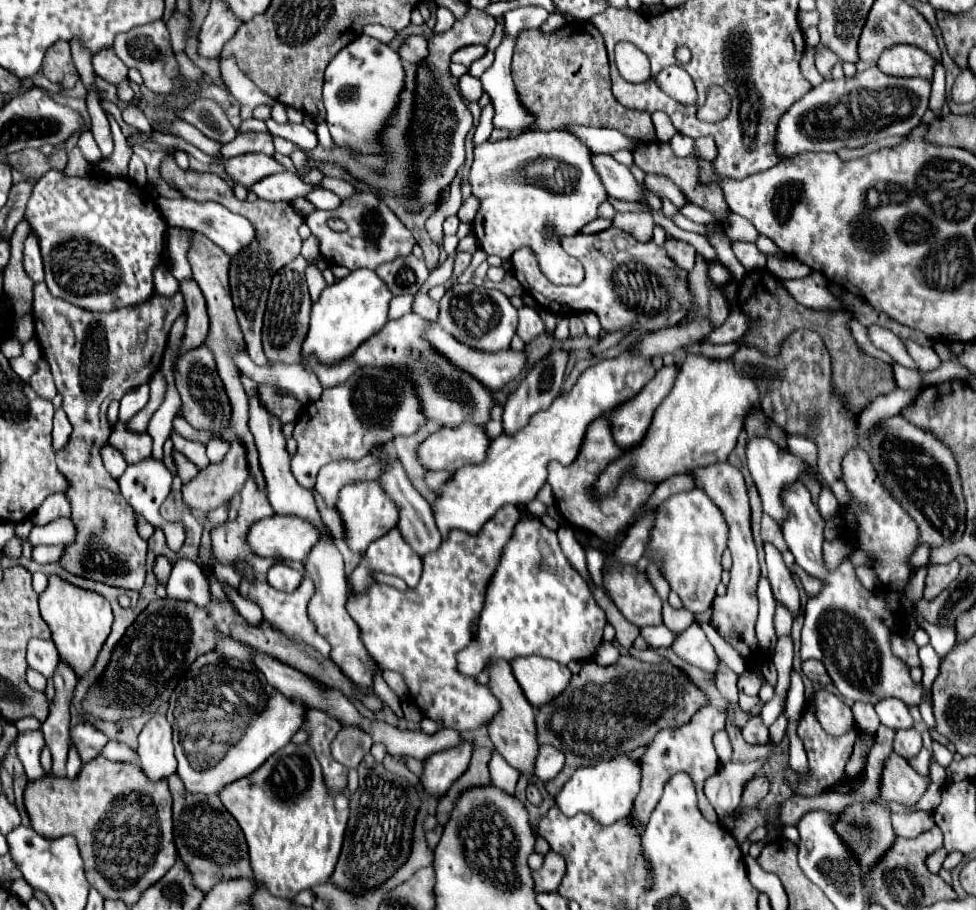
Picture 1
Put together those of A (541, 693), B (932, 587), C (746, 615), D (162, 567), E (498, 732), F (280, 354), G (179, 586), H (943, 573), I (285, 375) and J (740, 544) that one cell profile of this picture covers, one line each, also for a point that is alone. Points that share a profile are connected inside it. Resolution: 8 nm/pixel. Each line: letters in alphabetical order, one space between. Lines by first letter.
A
B H
C J
D
E
F
G
I

